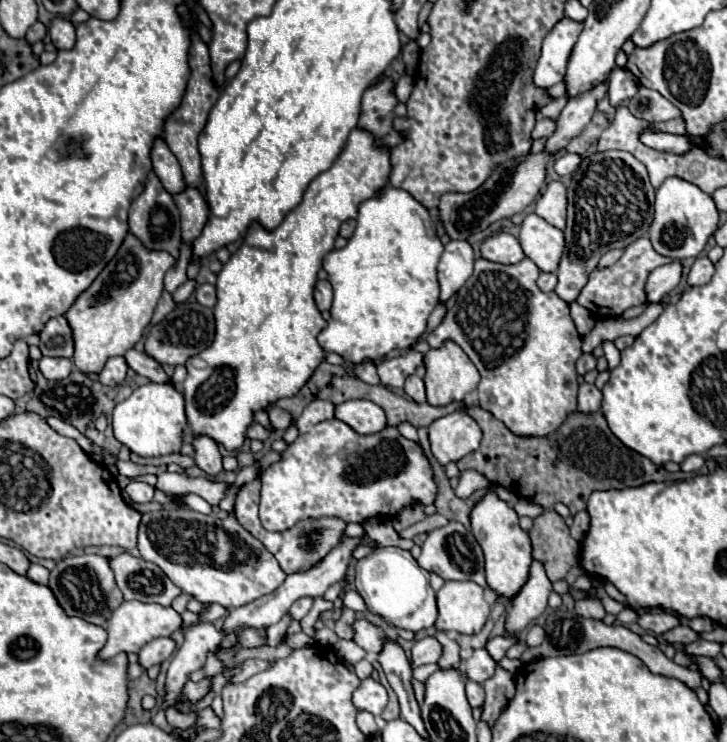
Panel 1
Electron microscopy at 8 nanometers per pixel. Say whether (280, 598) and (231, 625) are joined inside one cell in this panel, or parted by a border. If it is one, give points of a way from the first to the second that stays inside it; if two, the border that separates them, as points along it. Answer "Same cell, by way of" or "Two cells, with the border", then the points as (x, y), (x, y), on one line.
Same cell, by way of (247, 620)

